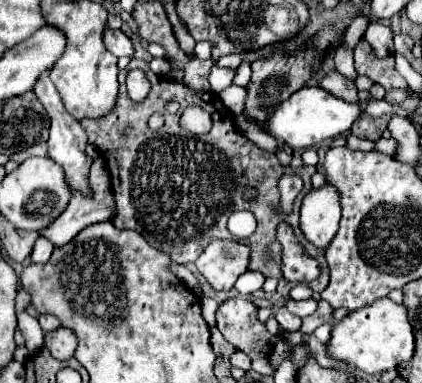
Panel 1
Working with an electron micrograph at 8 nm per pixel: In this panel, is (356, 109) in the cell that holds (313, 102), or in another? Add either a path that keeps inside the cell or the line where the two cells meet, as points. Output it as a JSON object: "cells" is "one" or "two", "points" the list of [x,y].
{"cells":"one","points":[[335,109]]}

